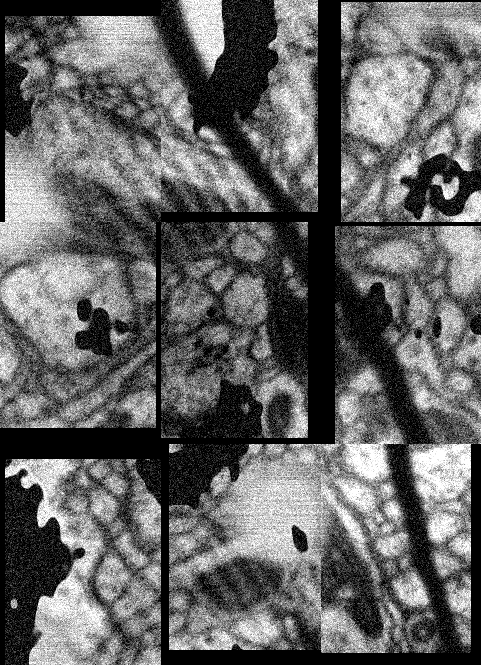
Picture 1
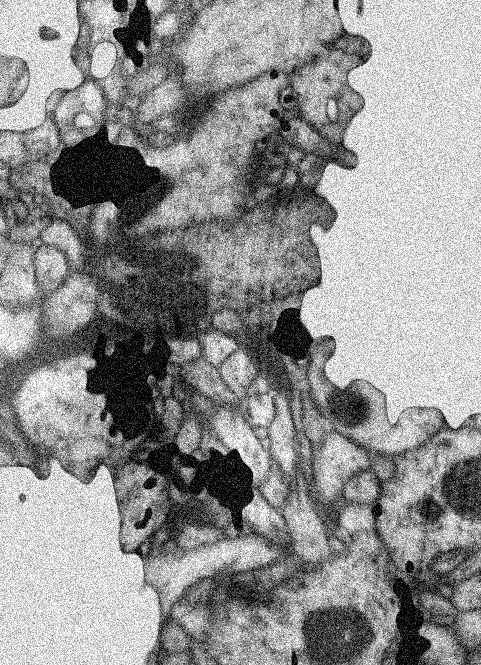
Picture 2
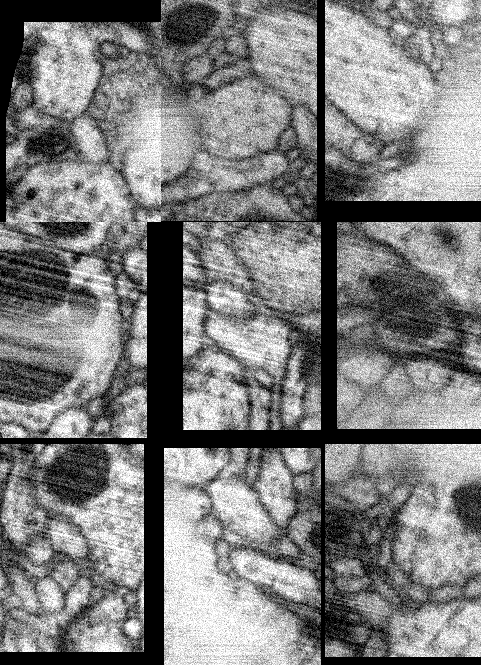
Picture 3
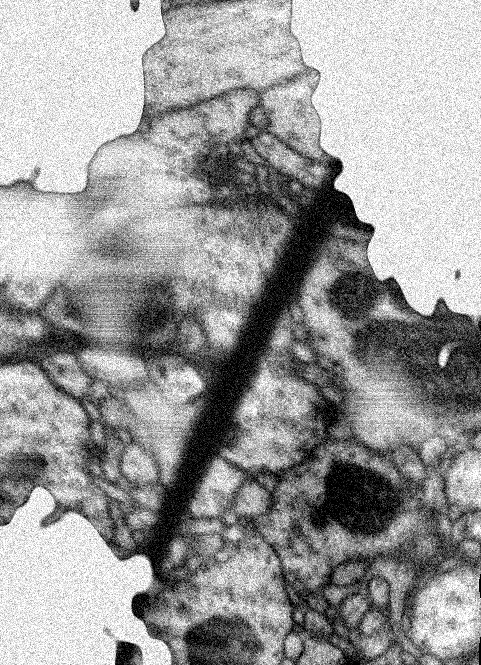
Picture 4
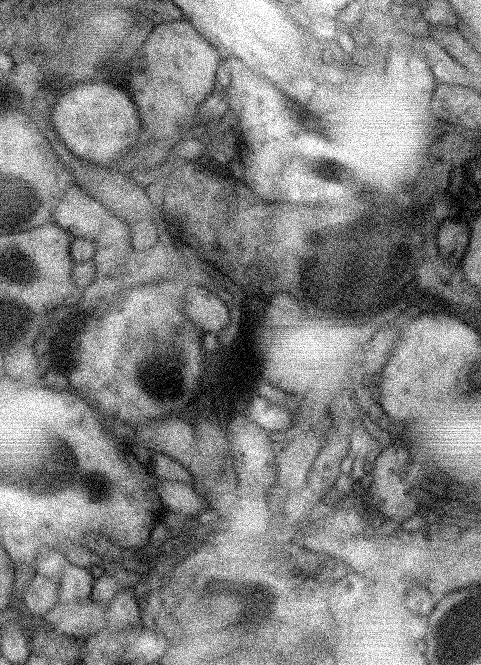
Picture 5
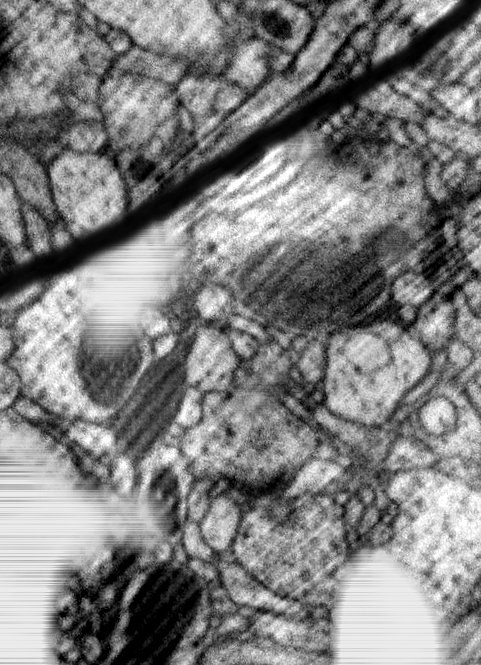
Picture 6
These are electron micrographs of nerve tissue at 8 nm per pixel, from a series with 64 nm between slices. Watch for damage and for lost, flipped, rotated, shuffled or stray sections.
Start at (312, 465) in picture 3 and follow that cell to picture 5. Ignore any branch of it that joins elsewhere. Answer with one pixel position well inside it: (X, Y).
(271, 417)

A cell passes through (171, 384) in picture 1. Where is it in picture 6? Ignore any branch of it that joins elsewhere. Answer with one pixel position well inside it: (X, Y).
(251, 438)

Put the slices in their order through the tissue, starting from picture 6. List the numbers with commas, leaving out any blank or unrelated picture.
6, 1, 5, 2, 4, 3

